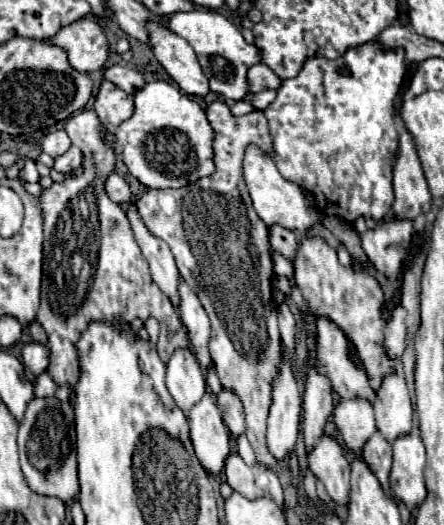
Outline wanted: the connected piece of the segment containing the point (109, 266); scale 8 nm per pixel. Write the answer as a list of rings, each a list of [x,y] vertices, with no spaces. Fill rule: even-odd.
[[[81,110],[77,116],[73,114],[67,124],[65,132],[69,134],[71,142],[81,148],[83,152],[83,176],[71,175],[65,178],[65,182],[54,182],[45,192],[37,196],[37,206],[43,216],[43,282],[41,282],[41,308],[37,312],[37,322],[45,326],[45,332],[49,336],[47,348],[49,348],[49,368],[47,374],[55,380],[55,384],[63,386],[75,386],[79,380],[79,364],[77,364],[77,340],[83,334],[83,330],[93,320],[123,320],[131,322],[135,318],[147,320],[149,316],[155,316],[161,322],[161,336],[157,342],[157,352],[163,362],[168,362],[171,354],[177,348],[187,348],[187,332],[181,324],[181,318],[177,310],[173,308],[171,300],[157,288],[157,284],[151,278],[149,264],[145,256],[141,254],[141,248],[133,240],[133,232],[129,228],[129,220],[125,216],[125,210],[111,202],[105,194],[105,180],[115,170],[115,152],[105,142],[105,126],[99,122],[97,114],[91,110]],[[87,196],[93,198],[93,210],[81,210],[79,202],[87,202]]]

